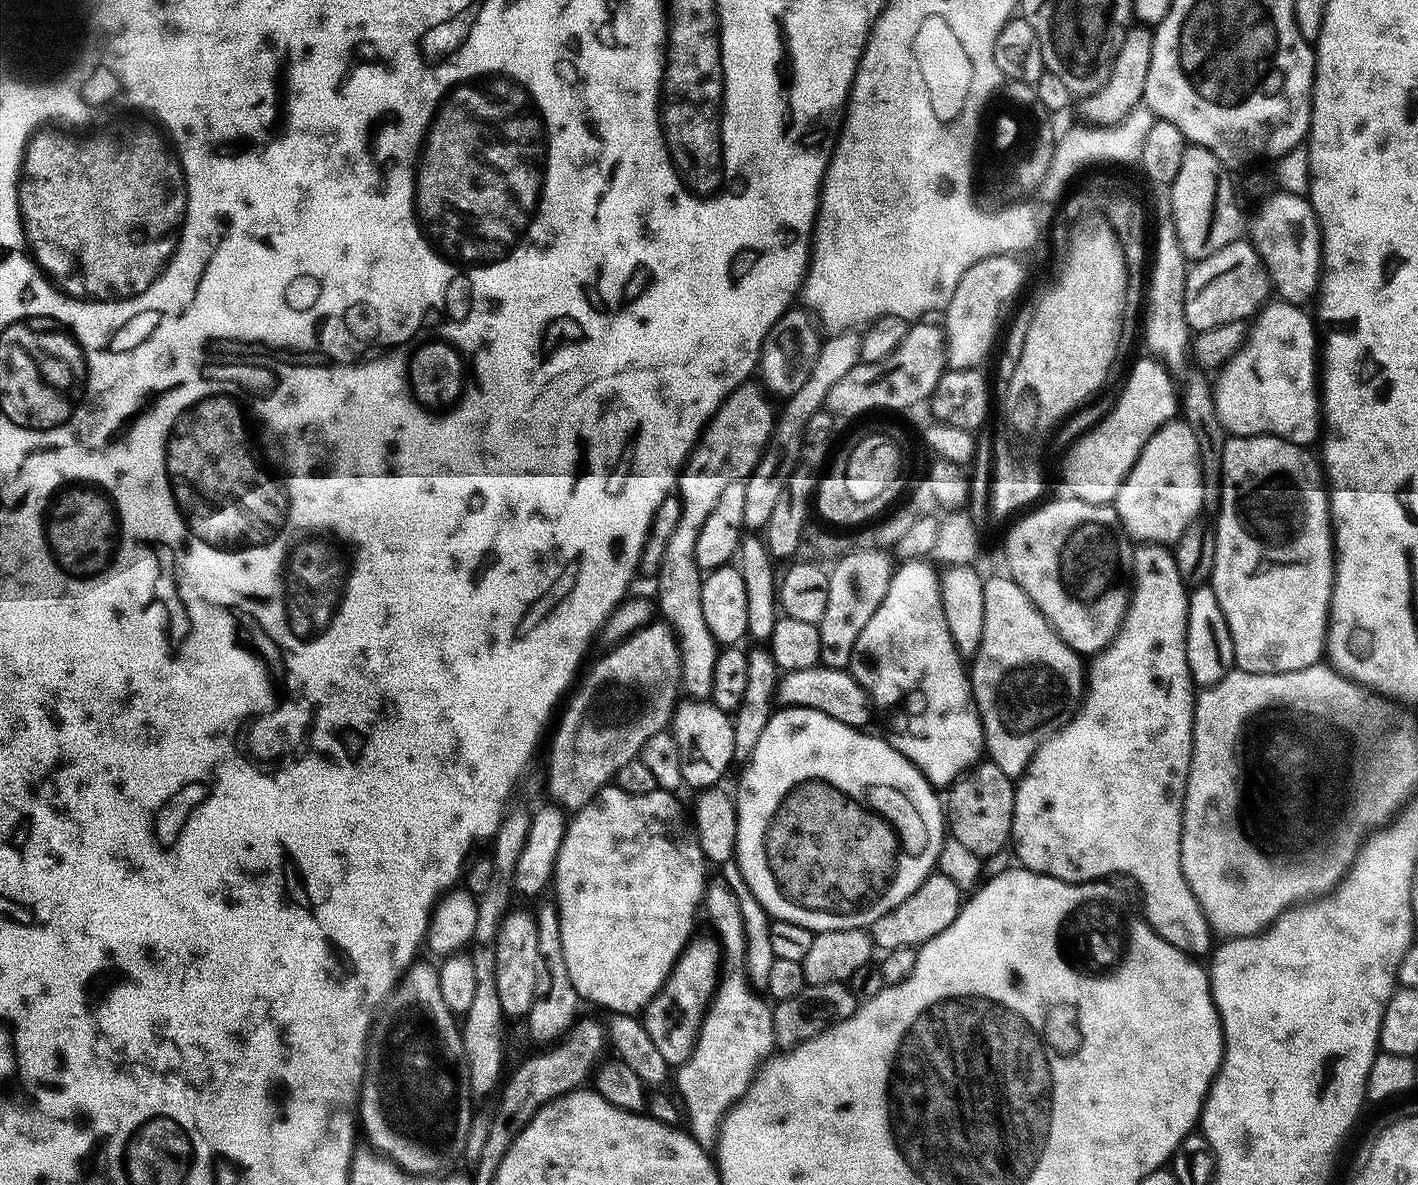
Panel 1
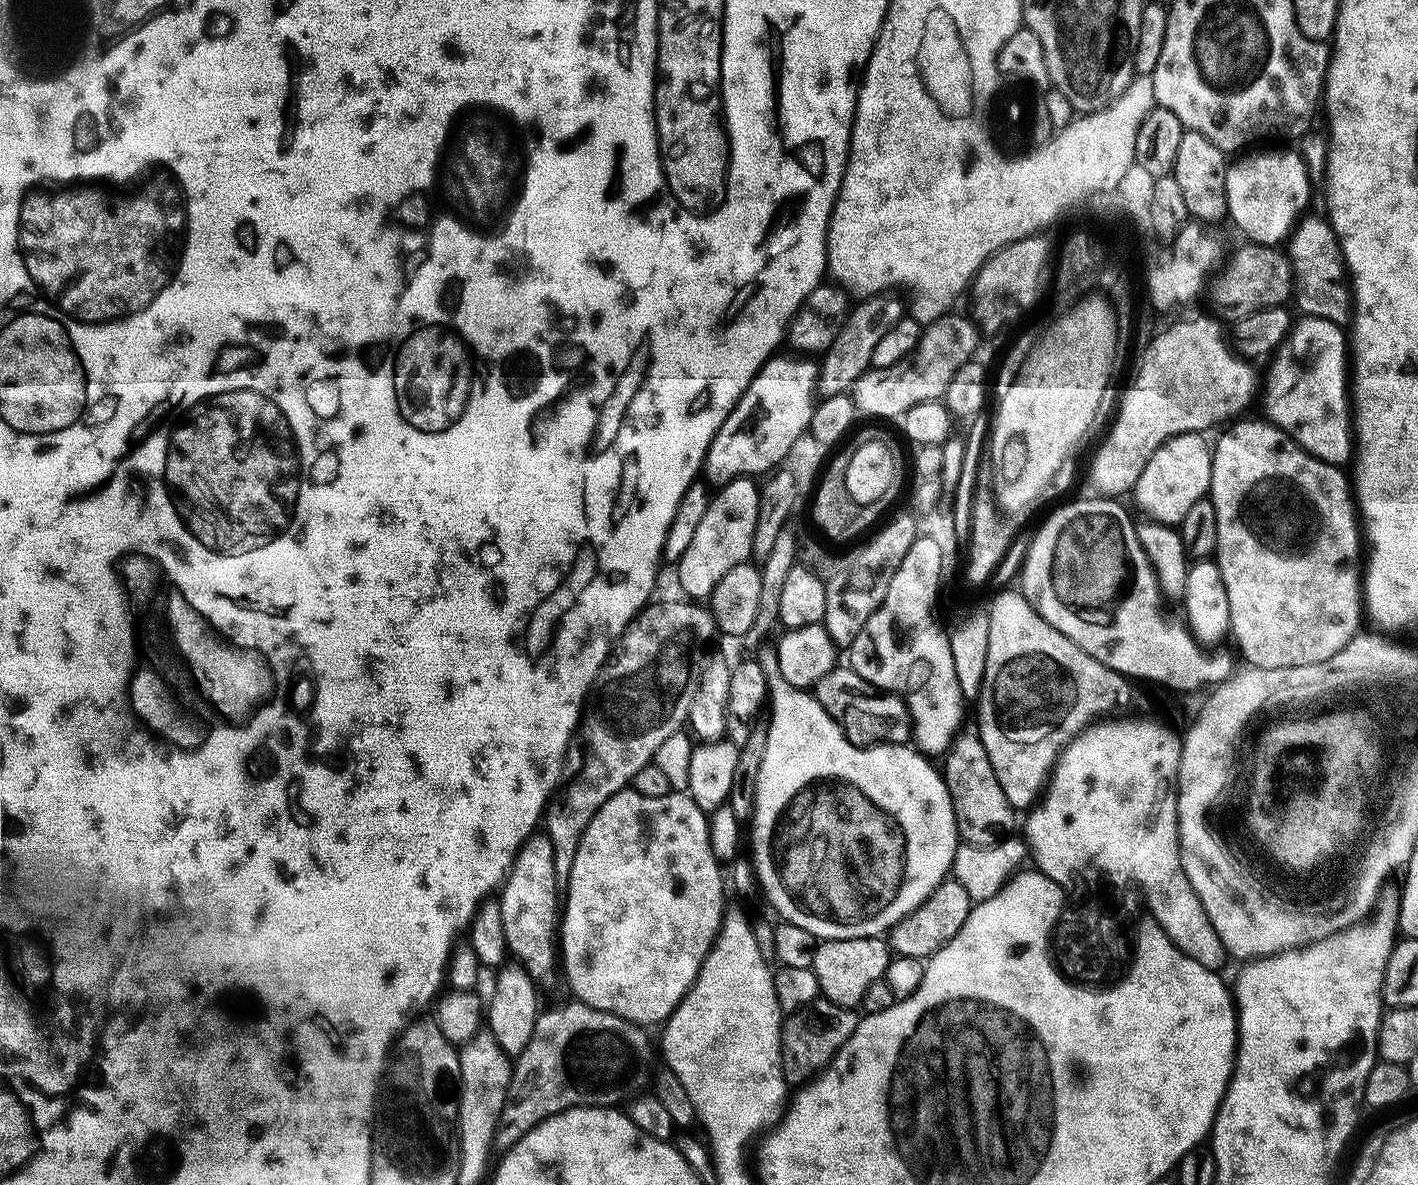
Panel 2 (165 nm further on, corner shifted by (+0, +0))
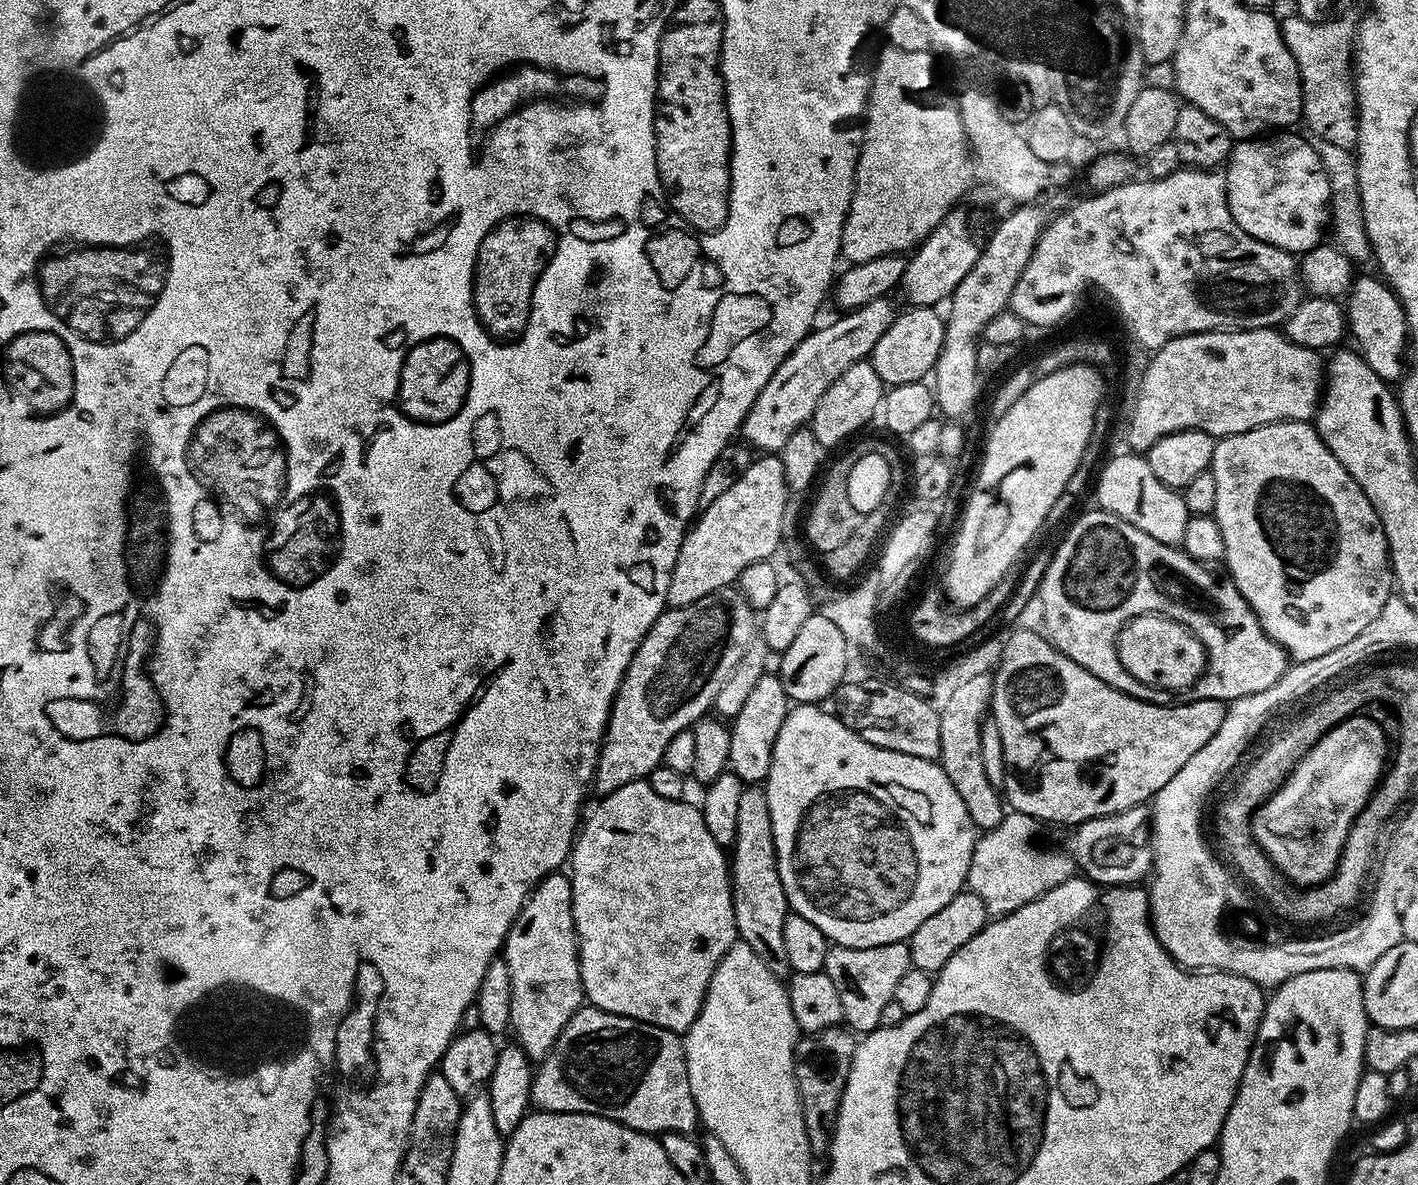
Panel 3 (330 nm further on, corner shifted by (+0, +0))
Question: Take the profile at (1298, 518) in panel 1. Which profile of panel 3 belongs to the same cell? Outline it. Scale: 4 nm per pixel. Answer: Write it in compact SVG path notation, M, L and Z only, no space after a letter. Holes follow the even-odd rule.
M1284 420L1280 424L1267 424L1254 430L1246 430L1242 434L1221 436L1216 440L1216 449L1212 455L1210 471L1214 474L1214 482L1218 485L1218 498L1214 513L1218 526L1222 530L1224 543L1223 563L1228 564L1227 575L1238 586L1242 598L1254 610L1262 630L1275 644L1283 648L1293 661L1313 660L1330 654L1330 650L1338 650L1338 646L1346 646L1353 638L1358 638L1374 618L1382 614L1382 606L1386 606L1389 596L1394 592L1394 573L1390 567L1388 539L1384 533L1382 522L1370 506L1370 498L1362 494L1362 486L1346 474L1342 462L1330 454L1328 447L1322 442L1315 427L1302 420Z

